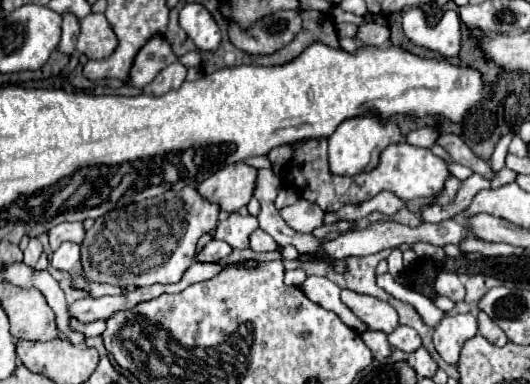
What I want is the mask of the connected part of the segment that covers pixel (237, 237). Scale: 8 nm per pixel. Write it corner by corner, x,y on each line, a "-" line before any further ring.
230,213
228,219
218,223
216,239
226,241
230,247
246,249
248,247
248,235
254,229
258,229
258,217
254,217
254,215
242,217
240,213

